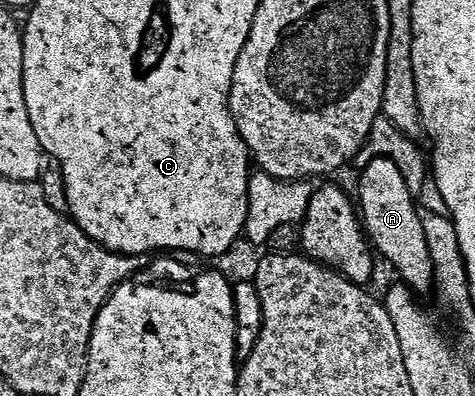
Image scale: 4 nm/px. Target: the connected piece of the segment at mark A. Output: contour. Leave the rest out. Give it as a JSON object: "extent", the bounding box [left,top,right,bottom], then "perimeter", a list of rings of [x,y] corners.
{"extent":[356,159,434,293],"perimeter":[[[376,159],[360,171],[360,176],[362,180],[358,183],[356,199],[360,204],[360,218],[373,250],[381,258],[383,255],[398,270],[398,275],[402,278],[399,280],[411,291],[421,293],[421,291],[431,290],[434,287],[434,266],[432,265],[432,253],[428,253],[428,240],[424,238],[422,211],[416,202],[416,196],[409,192],[408,184],[404,181],[400,169],[396,167],[392,159]]]}

